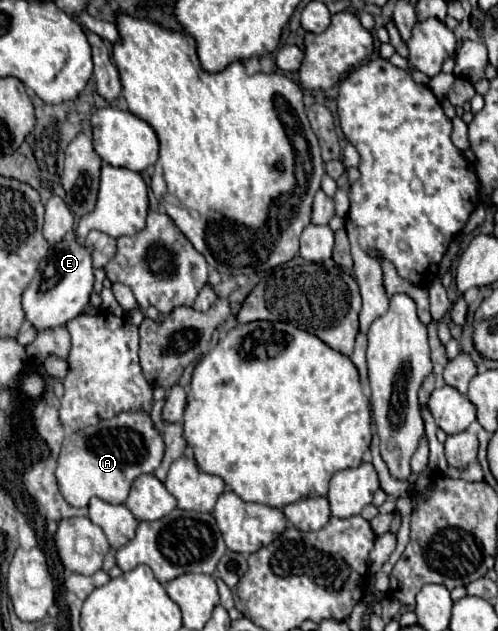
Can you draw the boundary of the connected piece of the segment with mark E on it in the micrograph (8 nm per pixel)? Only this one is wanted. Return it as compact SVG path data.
M68 233L62 241L50 245L48 255L40 261L38 273L30 281L24 291L22 307L26 311L26 319L38 329L52 329L68 323L72 317L78 317L90 301L92 285L94 285L94 267L92 267L92 247L78 243L78 237Z

